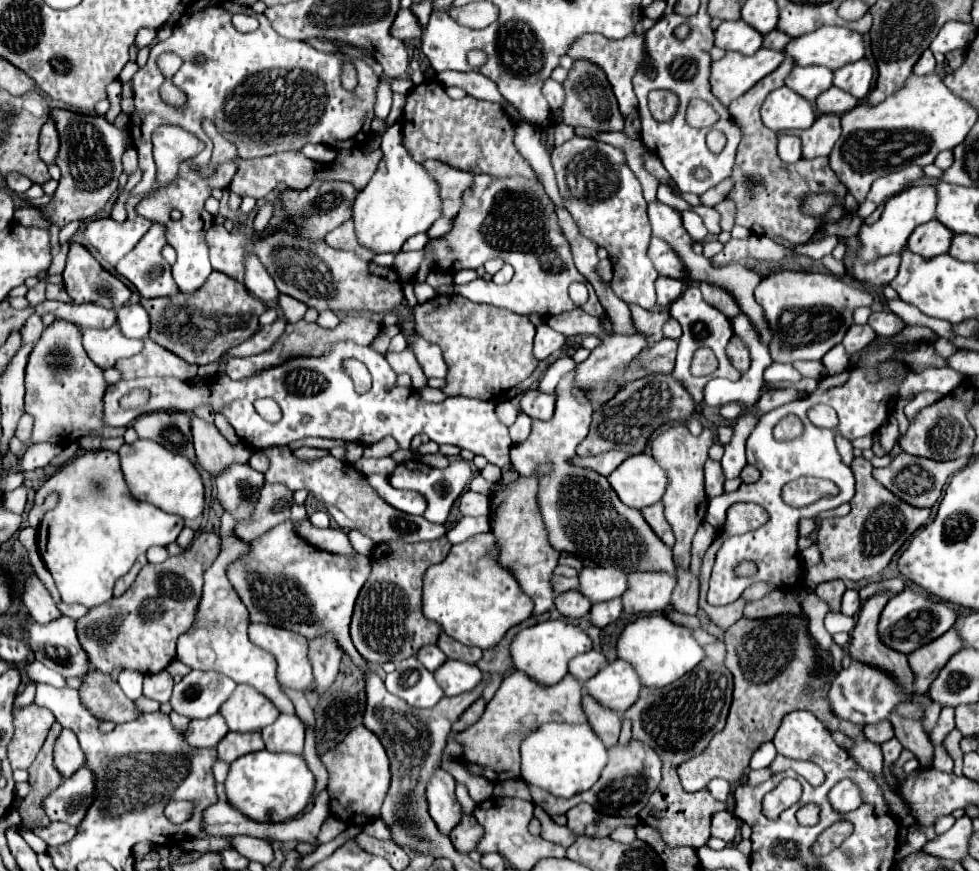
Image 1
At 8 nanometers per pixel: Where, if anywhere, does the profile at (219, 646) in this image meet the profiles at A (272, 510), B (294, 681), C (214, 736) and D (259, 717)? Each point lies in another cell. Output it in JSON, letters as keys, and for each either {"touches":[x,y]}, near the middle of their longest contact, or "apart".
{"A":{"touches":[238,537]},"B":{"touches":[269,653]},"C":"apart","D":{"touches":[262,693]}}

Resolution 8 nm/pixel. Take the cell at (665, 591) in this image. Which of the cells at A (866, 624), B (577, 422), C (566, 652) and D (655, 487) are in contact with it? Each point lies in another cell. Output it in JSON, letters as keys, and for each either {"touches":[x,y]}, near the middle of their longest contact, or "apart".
{"A":"apart","B":{"touches":[652,570]},"C":"apart","D":"apart"}

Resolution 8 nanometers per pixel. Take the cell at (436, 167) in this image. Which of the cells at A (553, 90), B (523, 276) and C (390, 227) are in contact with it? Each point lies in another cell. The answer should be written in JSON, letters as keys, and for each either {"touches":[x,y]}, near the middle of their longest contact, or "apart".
{"A":"apart","B":{"touches":[463,196]},"C":{"touches":[439,186]}}

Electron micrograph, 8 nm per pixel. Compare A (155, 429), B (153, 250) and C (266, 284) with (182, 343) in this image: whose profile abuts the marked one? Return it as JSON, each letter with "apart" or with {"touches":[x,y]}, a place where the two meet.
{"A":"apart","B":{"touches":[158,297]},"C":{"touches":[254,295]}}

